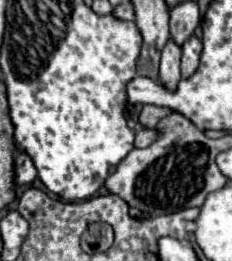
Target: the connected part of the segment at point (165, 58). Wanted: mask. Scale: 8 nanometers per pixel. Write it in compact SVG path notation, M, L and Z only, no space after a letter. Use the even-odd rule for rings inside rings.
M169 39L167 45L161 51L161 71L159 71L159 79L171 91L177 87L177 81L181 79L181 75L179 75L179 63L181 63L181 47L177 43L173 43L173 39Z

